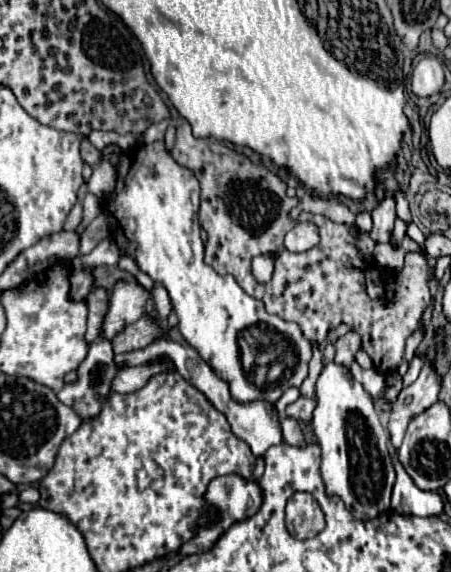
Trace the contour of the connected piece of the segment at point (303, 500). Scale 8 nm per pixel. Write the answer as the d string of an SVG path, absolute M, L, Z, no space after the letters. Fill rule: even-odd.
M295 492L285 508L285 524L291 536L305 540L317 536L325 528L325 516L311 494Z

